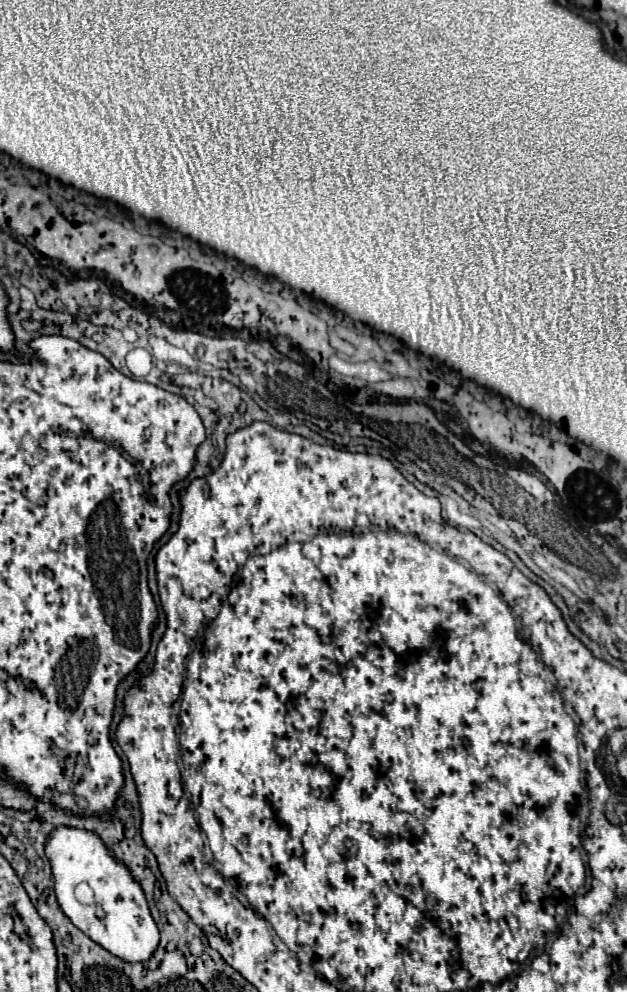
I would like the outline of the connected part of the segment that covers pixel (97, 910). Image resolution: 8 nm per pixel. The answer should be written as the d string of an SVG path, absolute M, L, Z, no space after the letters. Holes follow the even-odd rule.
M70 826L54 828L46 842L46 856L52 866L58 904L72 924L76 924L86 936L122 960L142 962L154 954L160 942L160 932L150 914L144 892L134 880L130 868L108 850L96 832ZM80 882L86 882L92 888L94 904L86 906L76 900L74 888Z

